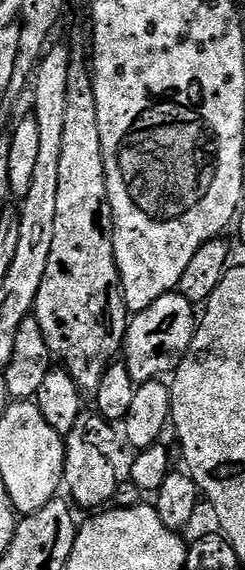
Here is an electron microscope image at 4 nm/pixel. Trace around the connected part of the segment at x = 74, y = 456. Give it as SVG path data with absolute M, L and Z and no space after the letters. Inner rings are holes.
M84 411L78 417L75 426L68 434L65 434L64 440L65 471L63 482L66 491L69 491L75 501L73 504L90 509L86 511L94 511L109 504L114 498L115 489L120 480L113 451L118 443L121 444L121 432L100 414Z

